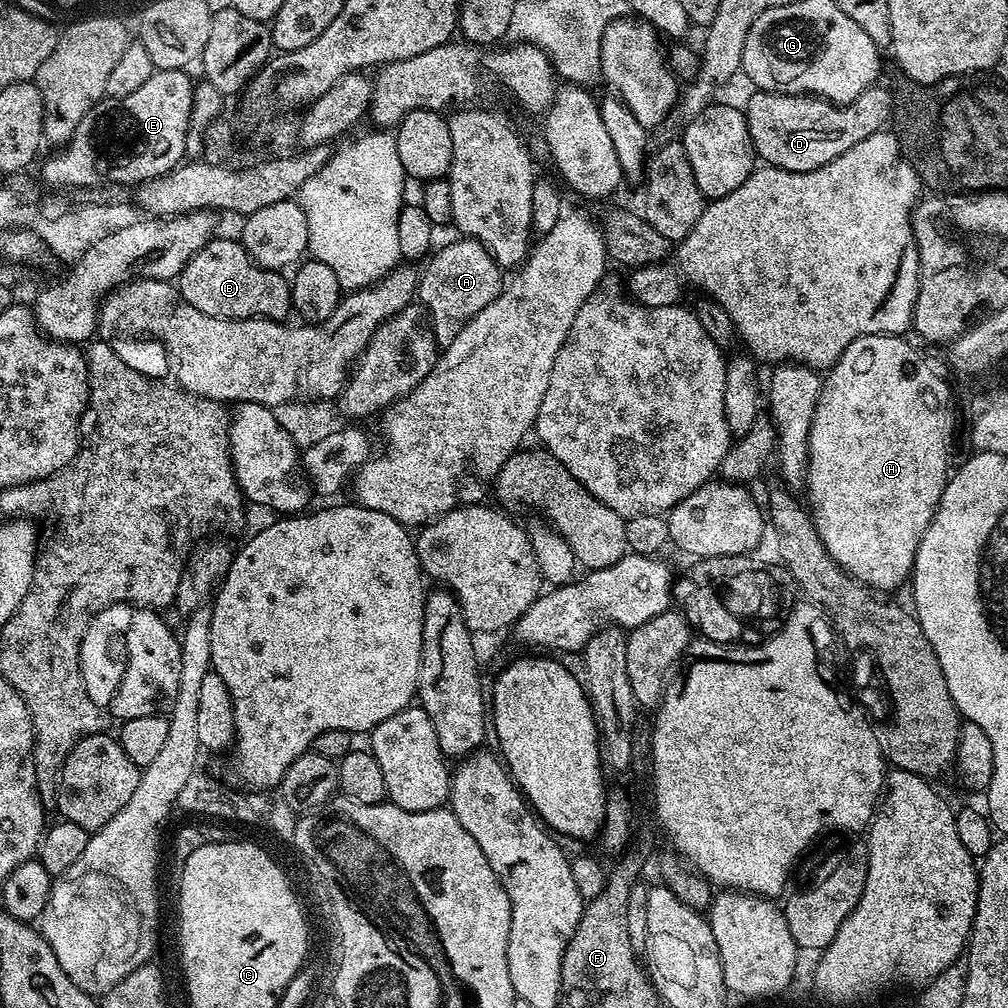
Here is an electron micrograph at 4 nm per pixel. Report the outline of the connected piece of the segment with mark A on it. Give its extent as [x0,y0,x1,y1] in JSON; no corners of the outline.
[418,238,502,346]

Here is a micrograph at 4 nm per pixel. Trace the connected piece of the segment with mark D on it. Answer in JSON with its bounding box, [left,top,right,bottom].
[743,87,894,172]

